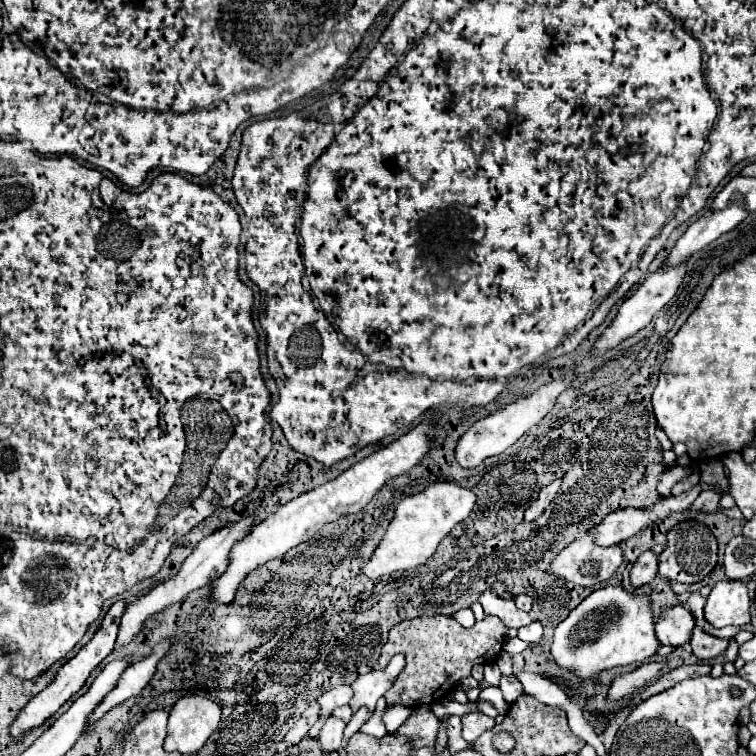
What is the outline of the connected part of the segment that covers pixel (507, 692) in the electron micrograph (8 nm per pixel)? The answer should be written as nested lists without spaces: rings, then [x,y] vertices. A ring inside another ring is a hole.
[[[503,676],[499,688],[501,688],[503,698],[505,698],[507,702],[515,702],[515,700],[523,694],[523,686],[521,686],[521,682],[519,682],[515,676]]]

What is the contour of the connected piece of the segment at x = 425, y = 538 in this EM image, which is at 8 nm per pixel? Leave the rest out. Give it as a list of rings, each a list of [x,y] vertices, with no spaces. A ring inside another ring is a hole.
[[[435,482],[419,494],[403,498],[395,508],[395,516],[387,528],[387,534],[375,548],[371,560],[361,568],[361,574],[367,578],[379,578],[395,570],[417,568],[433,556],[437,544],[455,528],[455,524],[463,522],[471,514],[473,506],[475,494],[469,488],[451,482]]]

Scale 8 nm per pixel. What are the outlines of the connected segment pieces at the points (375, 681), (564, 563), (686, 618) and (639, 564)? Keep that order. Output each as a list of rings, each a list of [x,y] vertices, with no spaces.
[[[397,654],[391,658],[391,662],[383,670],[371,670],[363,676],[359,676],[353,682],[353,698],[351,698],[351,708],[359,710],[361,706],[367,706],[369,710],[375,710],[377,700],[393,686],[395,678],[399,672],[405,668],[405,656]]]
[[[585,532],[583,536],[573,540],[567,548],[563,548],[557,554],[557,558],[551,562],[547,572],[557,576],[557,578],[563,578],[563,580],[569,580],[573,584],[579,584],[579,586],[595,586],[595,584],[607,582],[613,576],[613,572],[621,566],[621,562],[623,562],[623,554],[621,554],[621,548],[617,544],[615,546],[607,546],[607,548],[595,546],[593,544],[593,536],[589,536],[589,532]]]
[[[671,606],[665,608],[655,624],[655,632],[661,644],[665,646],[683,646],[685,642],[689,642],[691,632],[695,626],[695,618],[691,614],[691,610],[687,610],[685,606]]]
[[[643,552],[637,562],[633,564],[629,576],[631,576],[631,584],[633,588],[641,588],[645,584],[649,584],[655,578],[655,570],[657,570],[657,556],[653,552]]]

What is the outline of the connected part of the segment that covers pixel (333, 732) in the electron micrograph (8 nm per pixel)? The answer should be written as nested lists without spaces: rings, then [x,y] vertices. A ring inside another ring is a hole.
[[[329,716],[325,726],[321,728],[321,746],[325,748],[325,752],[333,752],[333,750],[339,750],[341,748],[341,742],[343,742],[343,728],[345,728],[345,722],[341,718],[335,718],[335,716]]]

